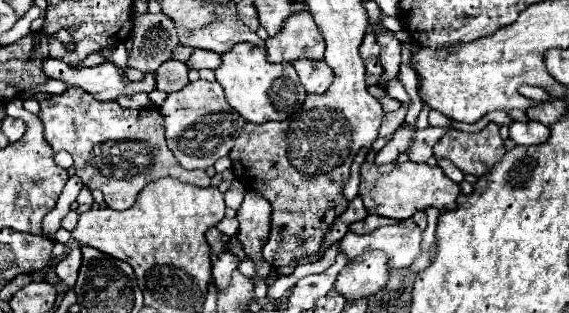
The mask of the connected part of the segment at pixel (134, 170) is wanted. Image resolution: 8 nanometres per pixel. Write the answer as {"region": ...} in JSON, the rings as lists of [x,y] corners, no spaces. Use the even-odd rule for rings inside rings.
{"region":[[[67,88],[63,94],[49,98],[49,146],[55,152],[67,150],[75,160],[75,170],[83,184],[91,190],[103,190],[105,204],[113,210],[131,208],[141,188],[163,176],[195,186],[209,186],[205,170],[183,170],[175,162],[167,148],[163,116],[159,116],[157,108],[127,110],[113,100],[99,102],[77,88]],[[73,102],[77,102],[77,118]]]}

